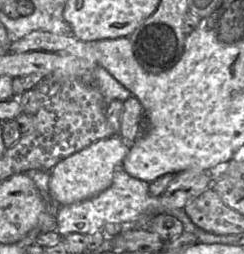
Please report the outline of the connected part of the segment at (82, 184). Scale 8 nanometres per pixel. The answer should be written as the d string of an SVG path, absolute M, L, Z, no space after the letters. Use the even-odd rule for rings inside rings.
M120 136L98 140L88 147L60 161L50 171L49 191L58 206L78 203L106 190L113 181L114 172L129 152L130 143Z

